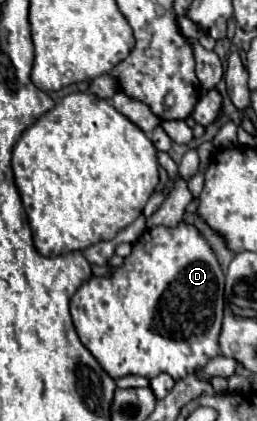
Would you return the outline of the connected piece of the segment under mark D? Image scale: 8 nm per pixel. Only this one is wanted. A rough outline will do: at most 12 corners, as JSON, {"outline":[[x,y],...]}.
{"outline":[[193,224],[145,230],[71,298],[111,378],[219,354],[225,276]]}

